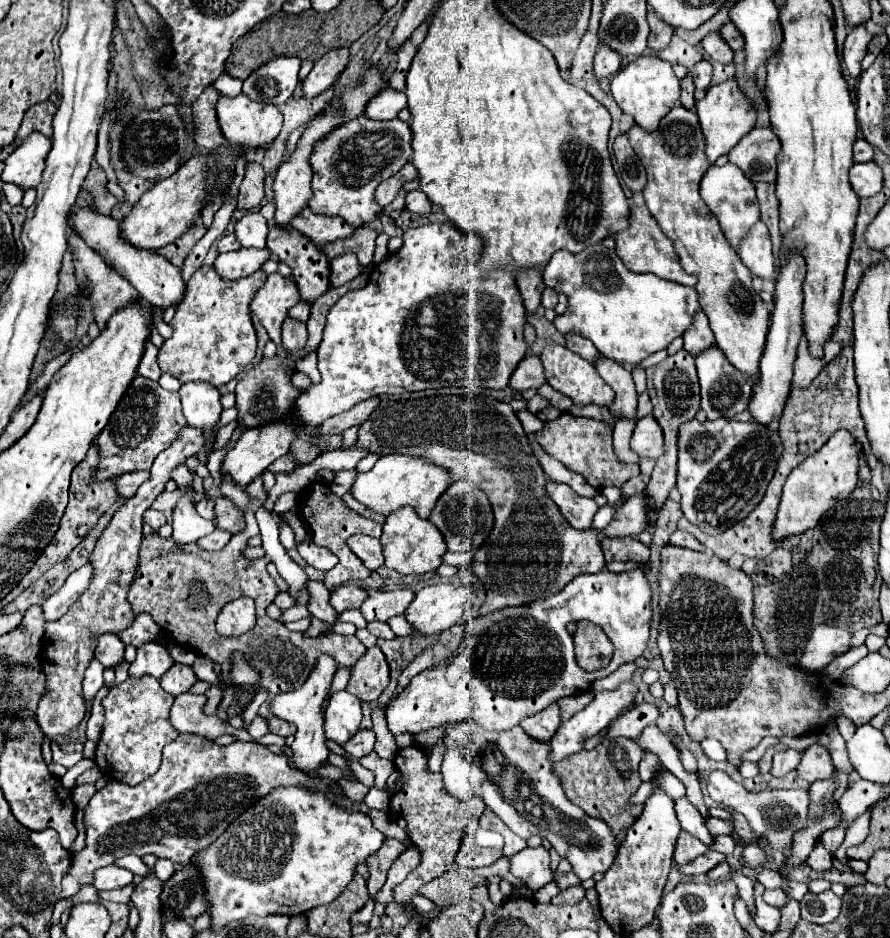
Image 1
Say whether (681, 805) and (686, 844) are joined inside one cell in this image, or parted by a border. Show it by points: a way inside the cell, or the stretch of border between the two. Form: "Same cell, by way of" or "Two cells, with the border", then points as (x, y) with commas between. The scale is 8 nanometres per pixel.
Two cells, with the border (682, 829), (690, 832), (709, 848)

